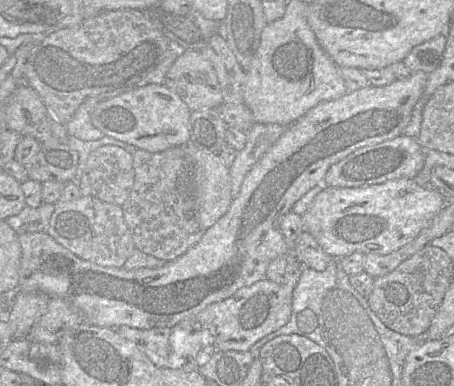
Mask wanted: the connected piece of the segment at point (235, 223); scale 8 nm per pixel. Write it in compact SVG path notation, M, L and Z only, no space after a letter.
M411 72L406 79L395 79L391 84L369 86L348 92L339 99L322 102L288 126L286 132L262 156L246 175L239 195L232 201L227 213L207 229L200 241L179 258L164 266L149 269L125 270L103 267L82 260L57 243L47 232L32 232L19 235L21 259L18 290L42 292L50 297L68 301L84 317L86 322L99 327L117 329L129 326L136 329L170 328L190 318L209 305L233 296L238 290L253 285L265 278L269 264L278 257L295 258L292 246L288 245L280 230L280 223L293 205L309 190L323 184L329 168L346 158L355 150L384 142L403 135L410 123L417 104L425 95L427 73Z

